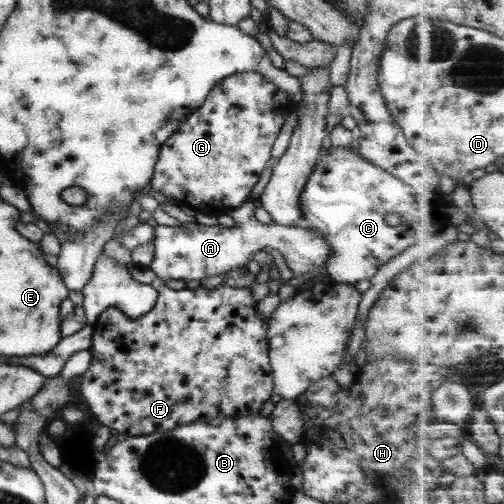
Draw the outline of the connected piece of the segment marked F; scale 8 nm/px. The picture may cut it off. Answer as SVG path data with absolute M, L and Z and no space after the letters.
M130 264L128 271L133 280L156 290L156 301L149 312L137 319L129 319L117 308L110 307L95 320L89 368L79 376L77 386L92 420L115 430L120 437L145 436L154 430L171 430L201 418L237 417L259 412L272 393L266 336L269 318L259 316L257 302L251 298L249 288L220 284L213 289L199 286L173 290L167 288L149 266Z

